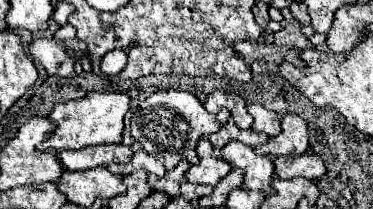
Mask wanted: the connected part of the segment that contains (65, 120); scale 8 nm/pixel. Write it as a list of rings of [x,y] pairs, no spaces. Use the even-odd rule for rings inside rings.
[[[92,92],[84,98],[54,106],[48,118],[56,122],[56,130],[48,140],[40,142],[38,150],[52,148],[60,152],[60,150],[80,150],[98,144],[120,144],[124,132],[124,116],[128,108],[130,108],[130,98],[122,92]]]

